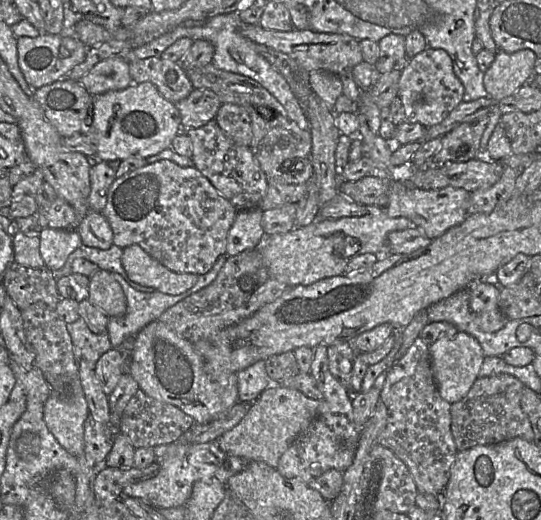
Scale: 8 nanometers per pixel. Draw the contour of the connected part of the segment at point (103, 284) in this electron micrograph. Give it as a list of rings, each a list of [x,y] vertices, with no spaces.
[[[97,270],[89,277],[87,298],[108,317],[121,317],[126,314],[126,296],[111,272]]]

